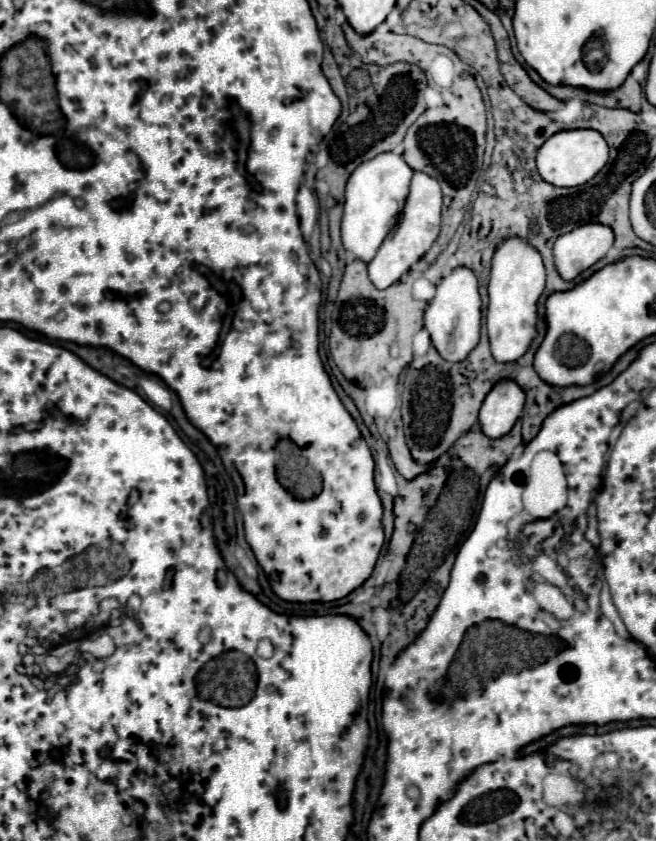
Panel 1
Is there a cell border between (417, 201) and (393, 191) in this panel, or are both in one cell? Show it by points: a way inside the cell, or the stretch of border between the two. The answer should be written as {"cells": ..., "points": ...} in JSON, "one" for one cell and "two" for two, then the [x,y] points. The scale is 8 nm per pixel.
{"cells":"two","points":[[367,264],[374,259],[384,239],[387,238],[391,230],[398,224],[415,172]]}

